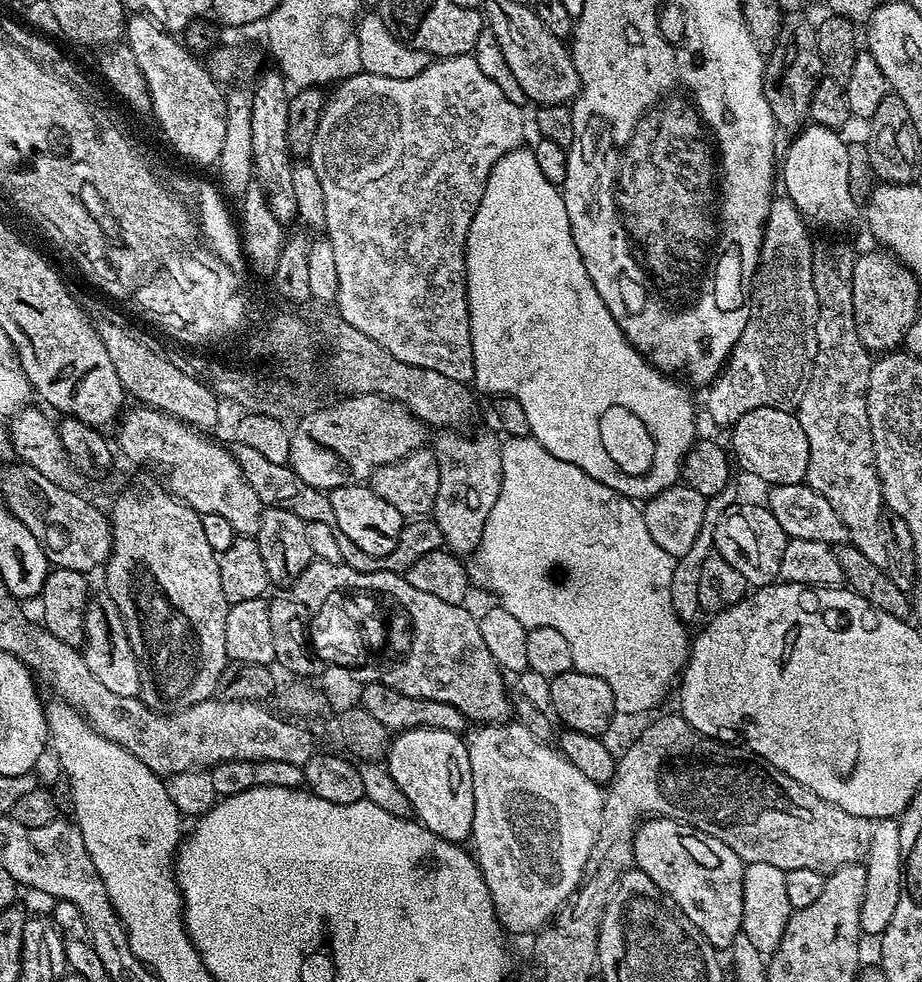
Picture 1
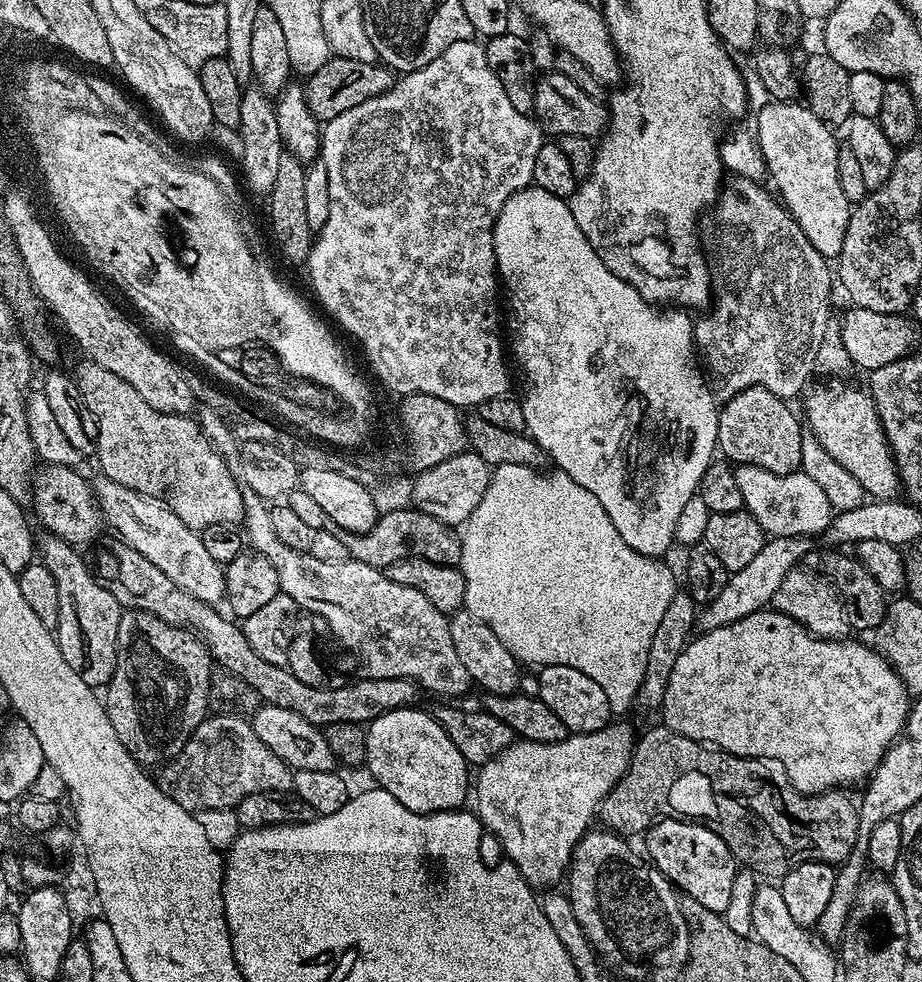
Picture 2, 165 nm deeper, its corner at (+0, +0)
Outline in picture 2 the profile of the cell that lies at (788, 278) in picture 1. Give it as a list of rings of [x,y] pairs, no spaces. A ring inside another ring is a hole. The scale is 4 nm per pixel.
[[[755,180],[733,181],[721,191],[714,205],[714,303],[701,315],[705,315],[701,320],[695,321],[696,350],[706,365],[707,375],[714,384],[716,379],[715,387],[720,387],[725,397],[737,396],[747,388],[765,388],[776,396],[793,398],[809,387],[808,379],[816,372],[818,346],[822,346],[822,338],[830,326],[828,311],[832,308],[834,276],[828,273],[829,261],[810,246],[796,219],[775,195],[772,197]]]

